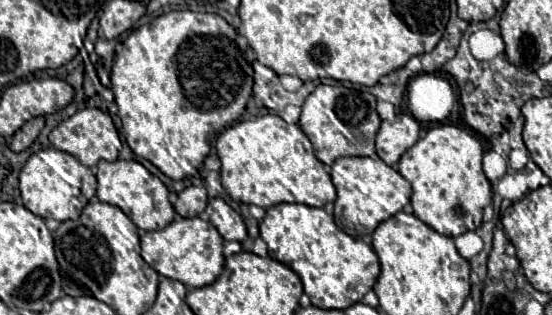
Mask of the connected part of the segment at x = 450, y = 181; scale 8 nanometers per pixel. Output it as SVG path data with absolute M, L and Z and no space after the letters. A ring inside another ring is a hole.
M439 125L427 131L399 161L399 173L411 183L413 213L447 237L459 237L481 225L483 209L491 203L491 183L481 167L483 147L465 129Z

